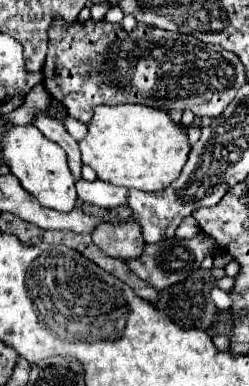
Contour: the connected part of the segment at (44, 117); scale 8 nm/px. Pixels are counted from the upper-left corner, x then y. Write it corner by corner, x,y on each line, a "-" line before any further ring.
42,111
42,113
36,117
34,125
42,131
44,137
48,137
48,139
54,141
54,143
58,143
58,145
66,151
66,155
68,155
68,165
70,165
70,171
72,171
74,179
76,179
76,181
82,179
82,161
80,161
78,141
66,131
66,127
64,127
60,121
56,121
54,117
50,117
46,111

